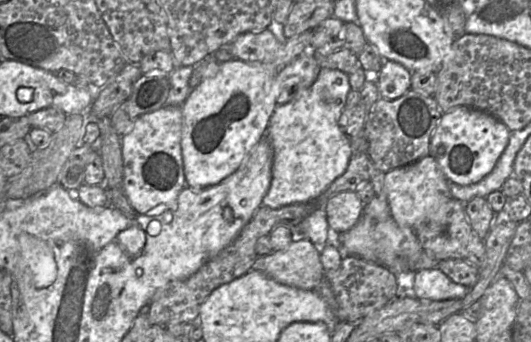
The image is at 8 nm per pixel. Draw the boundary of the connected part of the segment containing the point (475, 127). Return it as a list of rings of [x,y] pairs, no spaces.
[[[467,106],[444,112],[431,136],[429,155],[435,158],[449,182],[473,184],[489,174],[509,142],[511,130],[492,114]]]

